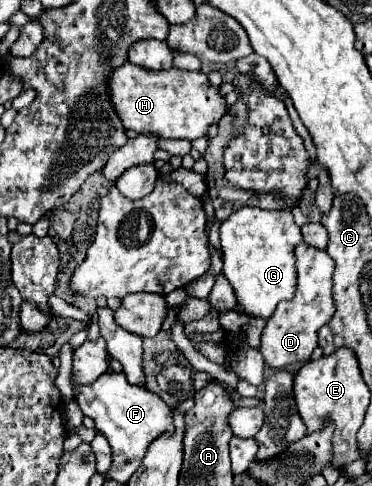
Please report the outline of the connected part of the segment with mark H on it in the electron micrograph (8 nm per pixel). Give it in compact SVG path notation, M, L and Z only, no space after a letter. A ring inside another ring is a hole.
M125 63L109 77L109 91L127 131L155 135L157 139L195 141L207 137L207 129L213 123L219 123L219 119L229 111L225 95L219 87L213 87L209 77L201 71L171 67L169 71L149 73Z

